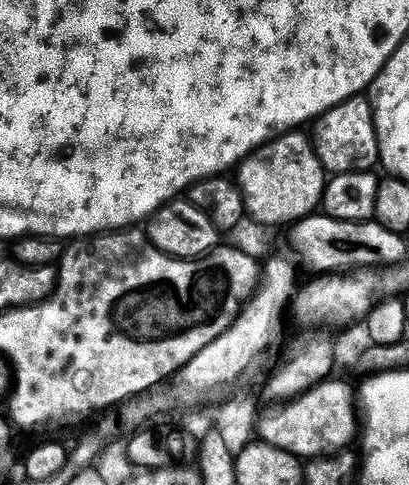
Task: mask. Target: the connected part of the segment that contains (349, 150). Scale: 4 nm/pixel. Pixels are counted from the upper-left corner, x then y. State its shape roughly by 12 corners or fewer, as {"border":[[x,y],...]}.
{"border":[[369,97],[317,118],[314,150],[327,175],[373,171],[378,133]]}

